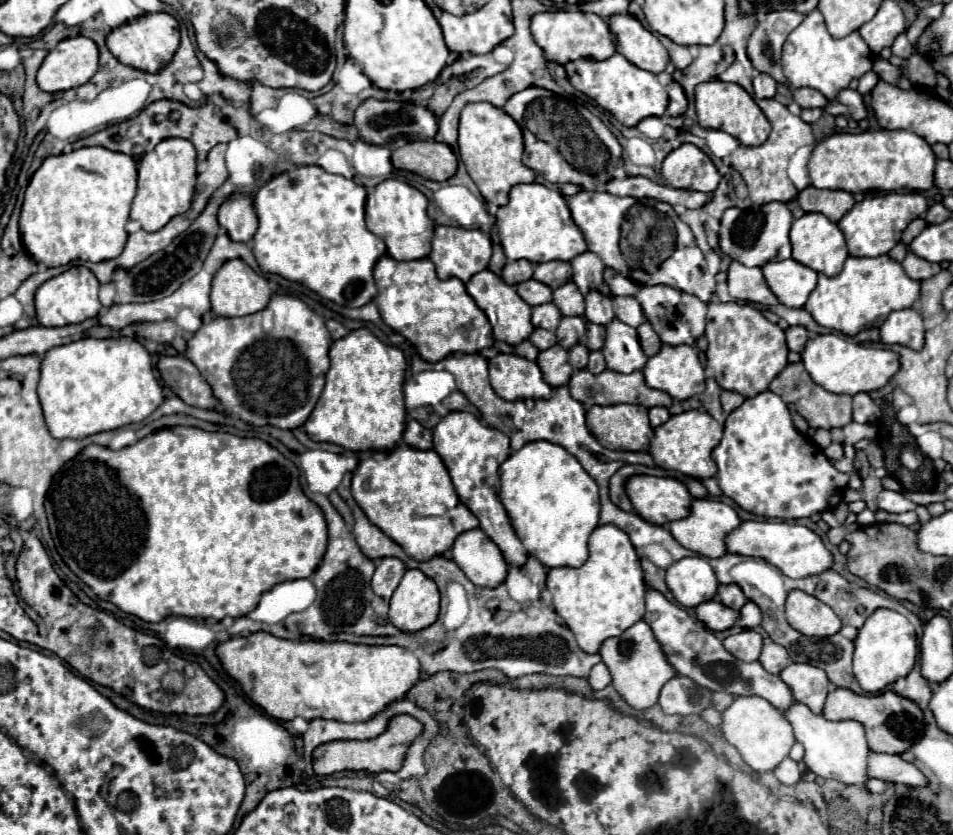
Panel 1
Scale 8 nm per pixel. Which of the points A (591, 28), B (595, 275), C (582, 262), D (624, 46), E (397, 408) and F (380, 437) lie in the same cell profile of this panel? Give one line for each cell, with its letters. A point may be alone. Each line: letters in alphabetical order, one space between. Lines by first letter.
A
B C
D
E F

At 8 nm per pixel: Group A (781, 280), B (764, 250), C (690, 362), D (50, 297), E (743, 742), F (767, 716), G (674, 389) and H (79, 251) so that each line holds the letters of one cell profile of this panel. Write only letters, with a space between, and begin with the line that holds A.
A
B
C G
D
E F
H

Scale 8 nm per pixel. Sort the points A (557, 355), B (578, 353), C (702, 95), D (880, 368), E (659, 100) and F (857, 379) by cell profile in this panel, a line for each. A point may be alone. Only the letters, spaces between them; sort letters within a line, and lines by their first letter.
A
B
C
D F
E

